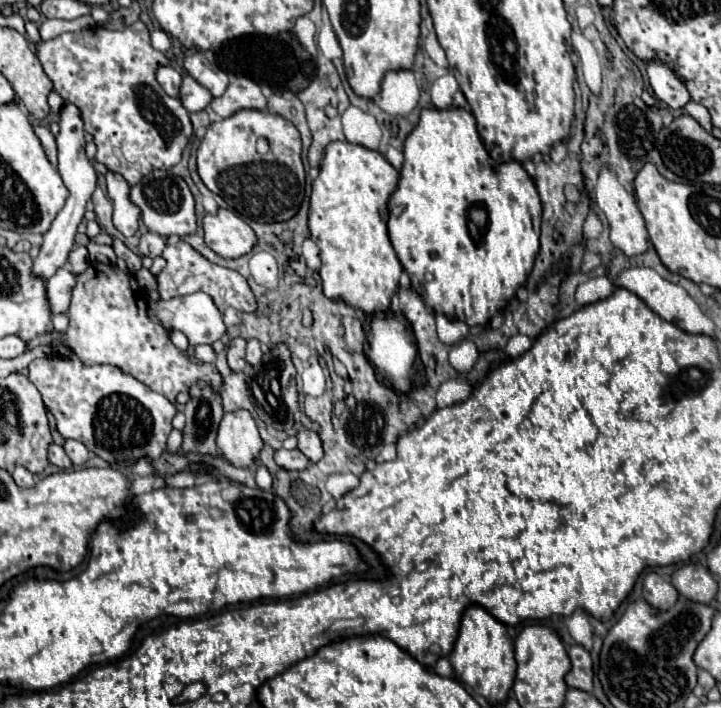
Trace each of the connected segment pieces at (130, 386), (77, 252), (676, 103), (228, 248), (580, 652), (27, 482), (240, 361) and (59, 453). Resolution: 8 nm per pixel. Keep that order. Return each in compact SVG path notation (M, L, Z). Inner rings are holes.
M43 356L29 364L29 380L41 392L47 410L57 420L63 438L83 442L107 462L147 456L157 460L167 448L177 408L163 394L149 390L143 382L111 364L85 366L77 356Z
M73 246L73 250L69 252L71 272L73 274L81 274L87 268L87 258L89 258L89 252L87 252L85 246Z
M659 60L647 64L647 76L649 84L657 96L657 100L673 110L685 108L687 102L691 102L691 96L685 88L685 84Z
M219 208L217 214L203 216L205 244L223 258L239 258L247 254L257 238L245 219L234 210Z
M575 644L569 648L569 658L571 658L571 672L567 674L565 682L569 688L579 688L579 690L585 690L585 692L593 692L593 660L591 660L591 654Z
M15 468L13 478L15 478L15 482L17 482L19 486L35 486L33 474L31 474L29 470L25 470L25 468Z
M233 338L227 348L227 360L231 370L243 370L245 368L245 340Z
M57 444L49 446L49 462L55 464L55 466L59 466L59 468L71 468L73 466L71 460L69 460L69 456L65 454L65 450L61 446L57 446Z

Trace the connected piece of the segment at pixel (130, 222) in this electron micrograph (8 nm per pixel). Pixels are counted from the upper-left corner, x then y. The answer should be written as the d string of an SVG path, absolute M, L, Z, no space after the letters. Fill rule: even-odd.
M117 202L115 204L115 212L113 212L113 224L117 226L117 230L123 234L123 236L133 236L139 228L137 224L139 220L139 208L133 206L131 202Z

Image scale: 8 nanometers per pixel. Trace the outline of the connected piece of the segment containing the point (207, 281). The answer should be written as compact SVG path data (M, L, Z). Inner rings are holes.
M179 240L177 244L171 244L163 250L163 258L167 260L165 268L161 270L161 274L157 276L159 282L159 294L163 300L169 300L173 296L185 296L185 294L193 294L193 292L205 292L213 298L215 306L223 312L225 308L235 308L239 312L253 312L255 310L255 296L247 284L247 280L229 268L217 266L213 262L209 262L207 258L203 258L197 250L193 250L187 242Z

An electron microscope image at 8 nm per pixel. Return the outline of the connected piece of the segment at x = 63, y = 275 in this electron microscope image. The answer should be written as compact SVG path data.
M59 268L57 274L49 278L47 302L49 302L51 314L63 314L63 312L67 312L73 286L75 286L75 276L67 268Z

